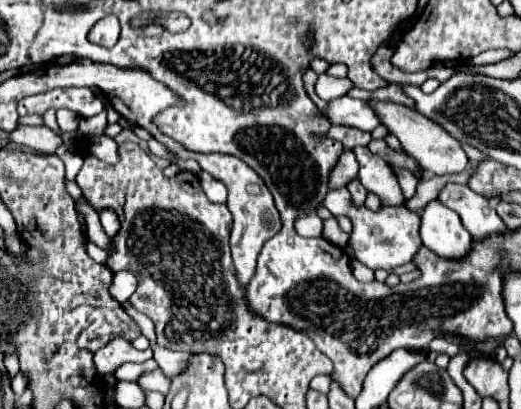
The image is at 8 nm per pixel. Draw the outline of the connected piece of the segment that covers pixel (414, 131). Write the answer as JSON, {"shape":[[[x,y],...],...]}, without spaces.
{"shape":[[[367,100],[367,104],[375,110],[377,118],[381,120],[381,124],[399,138],[403,150],[417,158],[421,168],[429,174],[435,176],[443,176],[443,174],[455,174],[455,172],[463,172],[467,168],[467,156],[459,144],[459,140],[455,140],[453,136],[449,136],[445,132],[445,128],[441,128],[437,122],[429,120],[427,116],[421,116],[421,112],[417,112],[415,108],[397,104],[397,102],[381,102],[381,100]]]}

